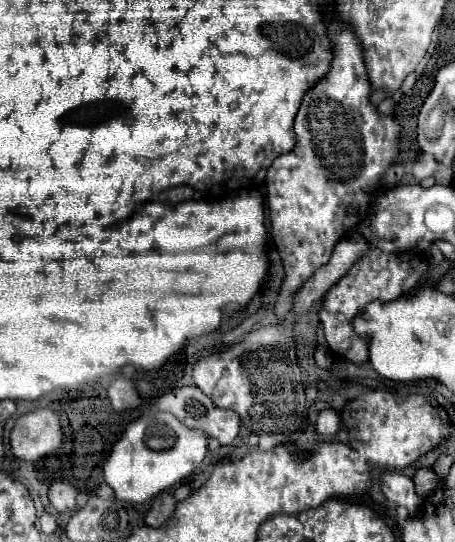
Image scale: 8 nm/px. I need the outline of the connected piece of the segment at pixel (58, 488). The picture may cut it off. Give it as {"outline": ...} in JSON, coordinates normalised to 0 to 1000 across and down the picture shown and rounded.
{"outline":[[[119,886],[108,904],[108,923],[116,935],[154,939],[167,930],[167,900],[147,886]]]}

